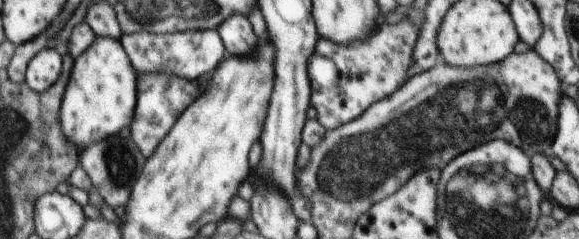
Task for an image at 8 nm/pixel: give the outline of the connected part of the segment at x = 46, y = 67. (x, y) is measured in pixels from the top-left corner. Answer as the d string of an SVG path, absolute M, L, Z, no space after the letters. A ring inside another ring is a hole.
M43 48L26 67L26 83L33 91L47 91L62 75L63 57L55 50Z

